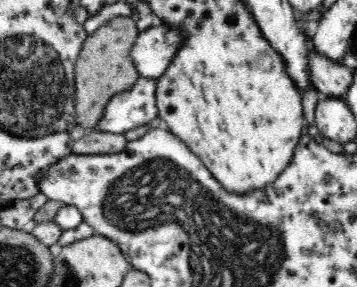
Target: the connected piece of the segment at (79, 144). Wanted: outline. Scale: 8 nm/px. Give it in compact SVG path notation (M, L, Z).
M88 130L85 136L73 142L72 150L81 155L119 153L127 142L124 134Z

